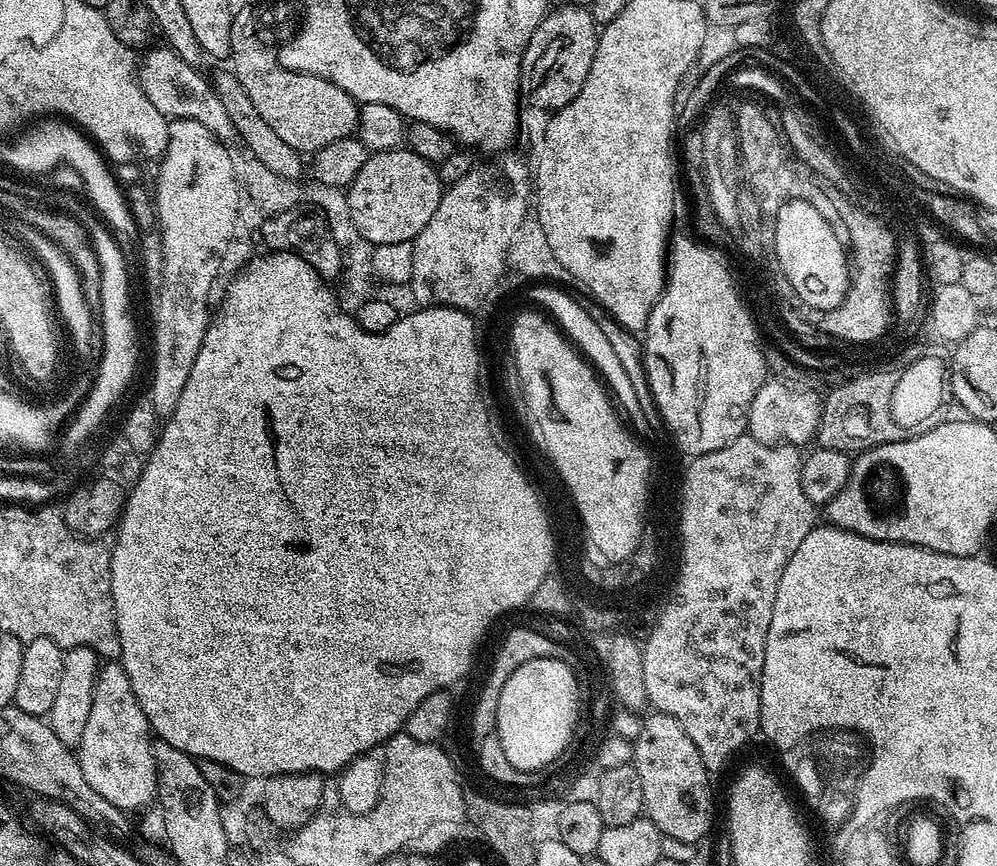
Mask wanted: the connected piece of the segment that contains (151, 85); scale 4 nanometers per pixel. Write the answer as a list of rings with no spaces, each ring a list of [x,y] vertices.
[[[159,46],[153,52],[145,51],[138,64],[138,79],[140,88],[150,98],[150,103],[154,110],[158,110],[169,121],[190,120],[201,122],[206,130],[210,130],[226,146],[235,145],[240,141],[238,130],[234,127],[234,122],[227,116],[223,109],[222,102],[219,101],[217,92],[213,90],[211,81],[202,76],[197,67],[184,62],[178,54],[170,51],[166,46]]]

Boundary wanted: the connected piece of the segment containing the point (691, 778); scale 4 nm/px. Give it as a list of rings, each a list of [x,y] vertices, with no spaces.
[[[653,711],[651,715],[643,717],[631,761],[638,770],[638,778],[642,778],[643,815],[658,826],[661,836],[699,845],[700,839],[712,828],[710,769],[702,762],[702,754],[698,754],[686,730],[674,718],[665,712]]]

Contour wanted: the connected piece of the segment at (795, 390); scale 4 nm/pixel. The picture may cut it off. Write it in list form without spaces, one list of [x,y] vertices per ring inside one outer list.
[[[769,378],[754,394],[754,402],[750,402],[747,435],[763,444],[811,445],[816,438],[821,407],[819,391],[807,391],[785,380]]]

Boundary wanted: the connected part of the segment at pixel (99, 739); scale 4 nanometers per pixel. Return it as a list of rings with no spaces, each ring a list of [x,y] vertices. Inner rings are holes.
[[[116,660],[103,663],[97,671],[89,717],[86,718],[85,729],[82,730],[82,738],[76,750],[85,781],[111,805],[124,811],[134,812],[136,808],[144,808],[150,804],[152,806],[157,799],[157,768],[152,754],[153,741],[149,720],[133,692],[133,687],[130,686],[124,668]]]

